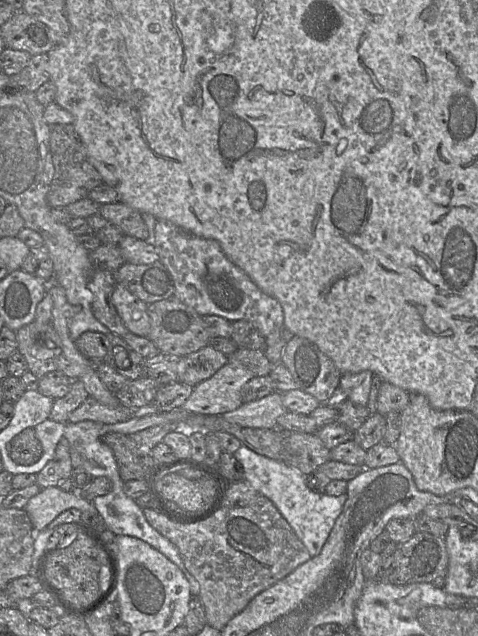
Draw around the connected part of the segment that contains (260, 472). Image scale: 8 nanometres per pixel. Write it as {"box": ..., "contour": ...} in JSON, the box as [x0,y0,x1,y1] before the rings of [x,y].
{"box":[233,446,347,557],"contour":[[[242,446],[233,454],[243,465],[244,479],[261,495],[270,499],[287,520],[311,557],[317,556],[325,544],[337,517],[342,512],[347,494],[329,496],[315,493],[306,485],[304,474],[297,468],[260,455]]]}

